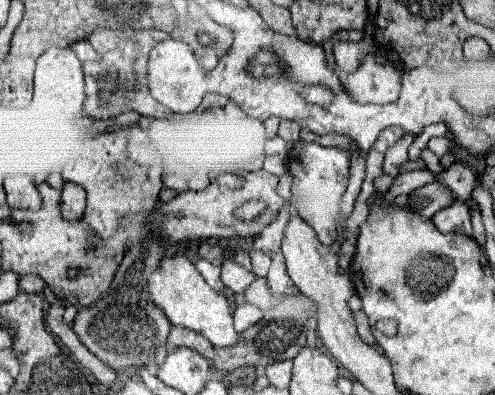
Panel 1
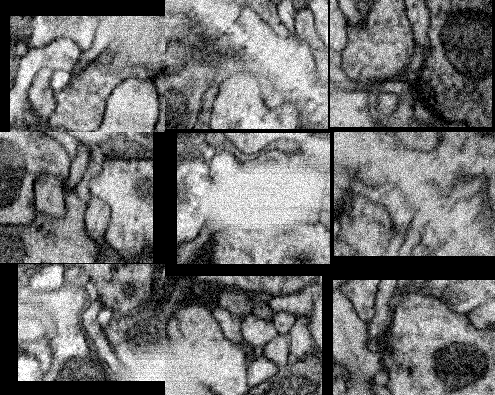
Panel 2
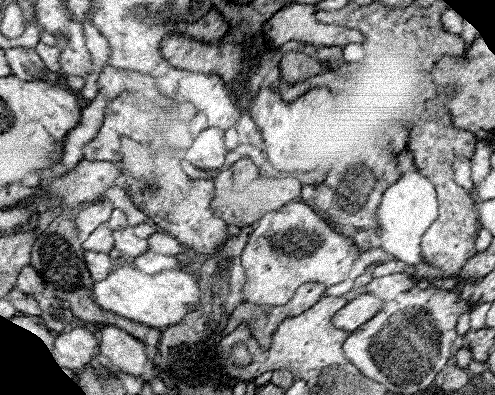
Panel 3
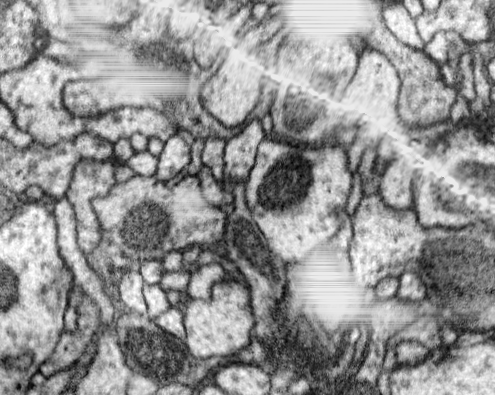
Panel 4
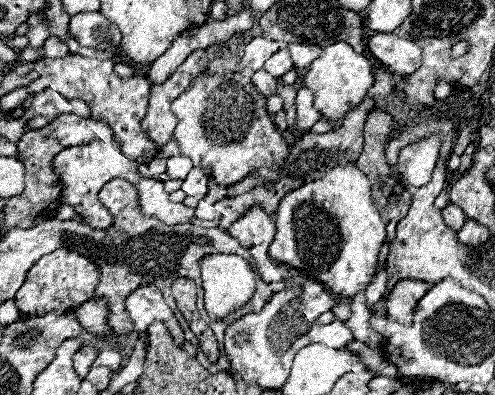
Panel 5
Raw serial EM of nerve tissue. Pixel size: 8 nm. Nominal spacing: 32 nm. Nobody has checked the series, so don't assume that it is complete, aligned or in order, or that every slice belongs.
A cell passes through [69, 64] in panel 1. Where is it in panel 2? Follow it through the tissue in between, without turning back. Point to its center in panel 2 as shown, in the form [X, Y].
[132, 112]

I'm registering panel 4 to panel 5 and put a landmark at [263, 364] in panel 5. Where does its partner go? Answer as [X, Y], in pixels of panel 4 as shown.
[329, 53]

